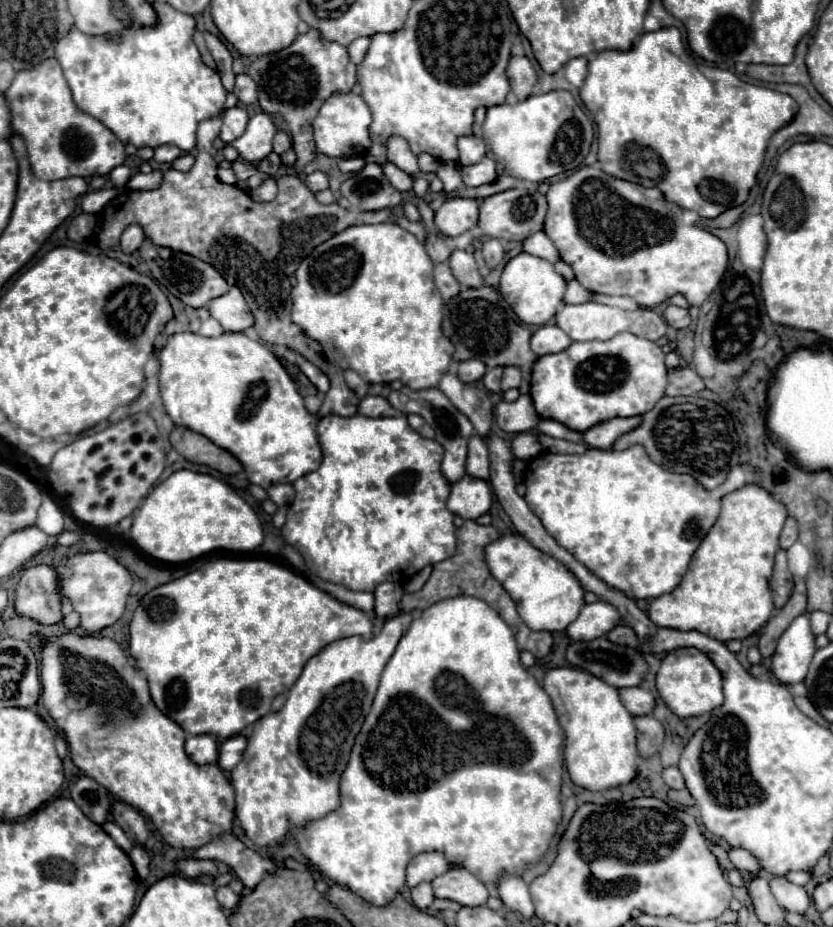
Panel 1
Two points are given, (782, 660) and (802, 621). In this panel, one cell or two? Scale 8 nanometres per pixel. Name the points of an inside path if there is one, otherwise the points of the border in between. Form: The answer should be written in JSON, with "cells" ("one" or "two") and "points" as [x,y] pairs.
{"cells":"one","points":[[795,649]]}

